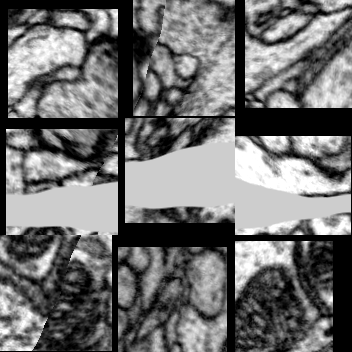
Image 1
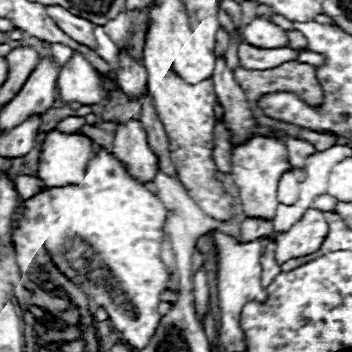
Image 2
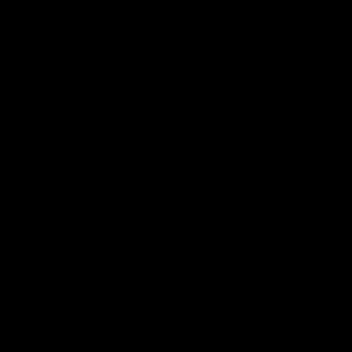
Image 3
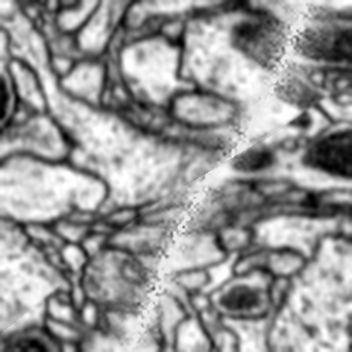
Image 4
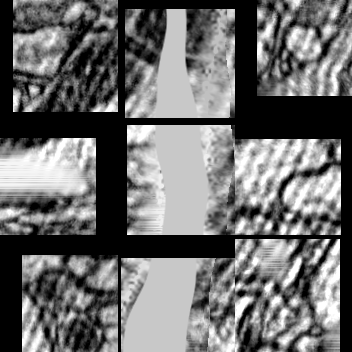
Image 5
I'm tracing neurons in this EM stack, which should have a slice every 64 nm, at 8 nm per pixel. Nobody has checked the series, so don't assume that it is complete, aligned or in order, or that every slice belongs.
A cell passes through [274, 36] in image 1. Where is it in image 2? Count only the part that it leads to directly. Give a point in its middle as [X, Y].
[82, 31]

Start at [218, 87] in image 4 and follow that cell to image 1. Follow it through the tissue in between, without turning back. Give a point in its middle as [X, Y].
[255, 306]

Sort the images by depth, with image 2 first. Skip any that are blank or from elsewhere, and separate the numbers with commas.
2, 4, 5, 1

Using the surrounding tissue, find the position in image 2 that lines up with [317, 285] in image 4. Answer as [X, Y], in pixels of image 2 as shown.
[286, 300]

